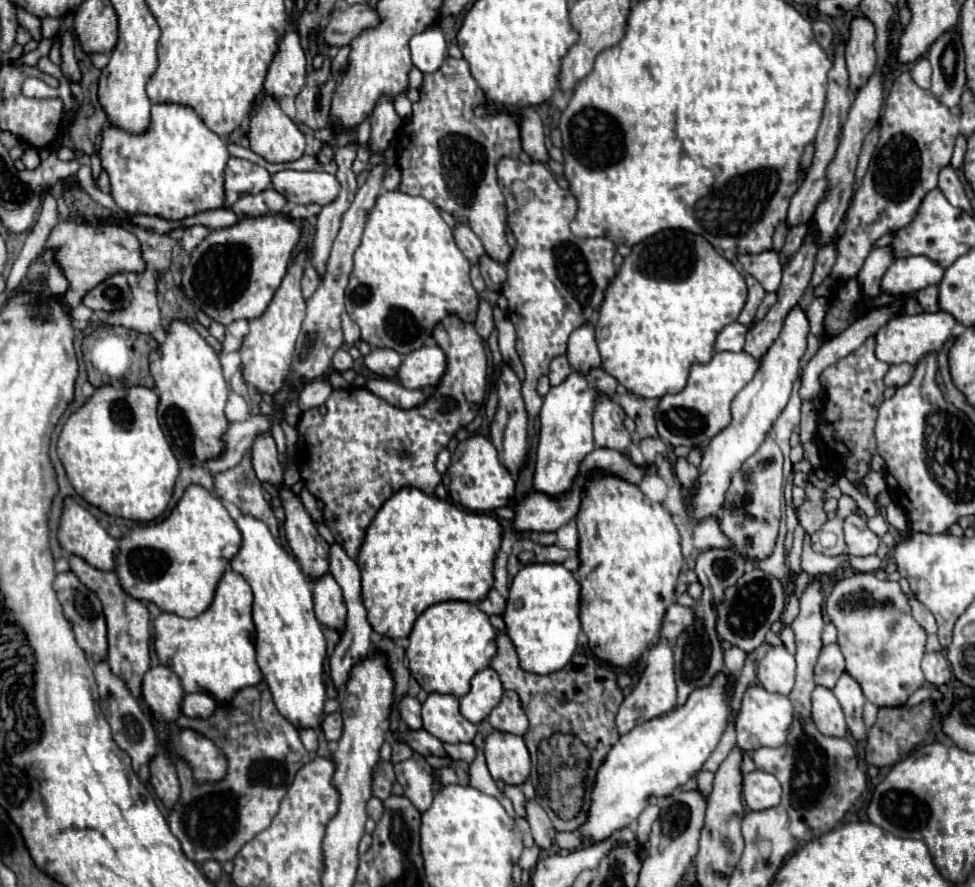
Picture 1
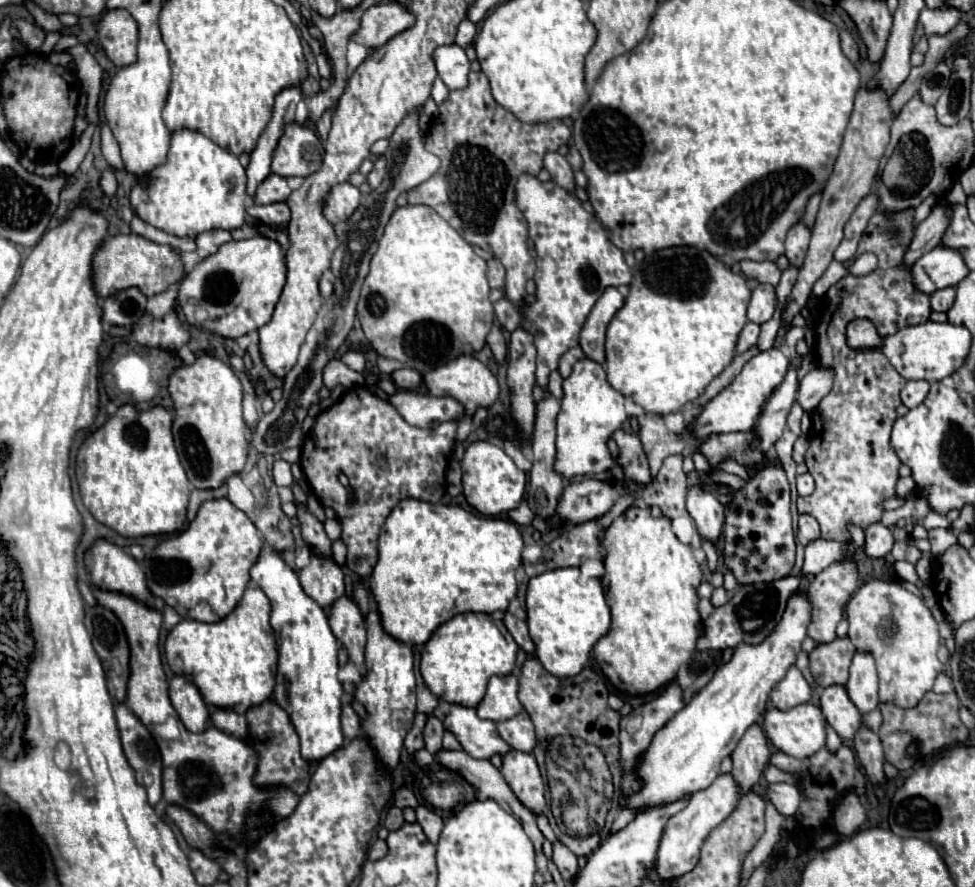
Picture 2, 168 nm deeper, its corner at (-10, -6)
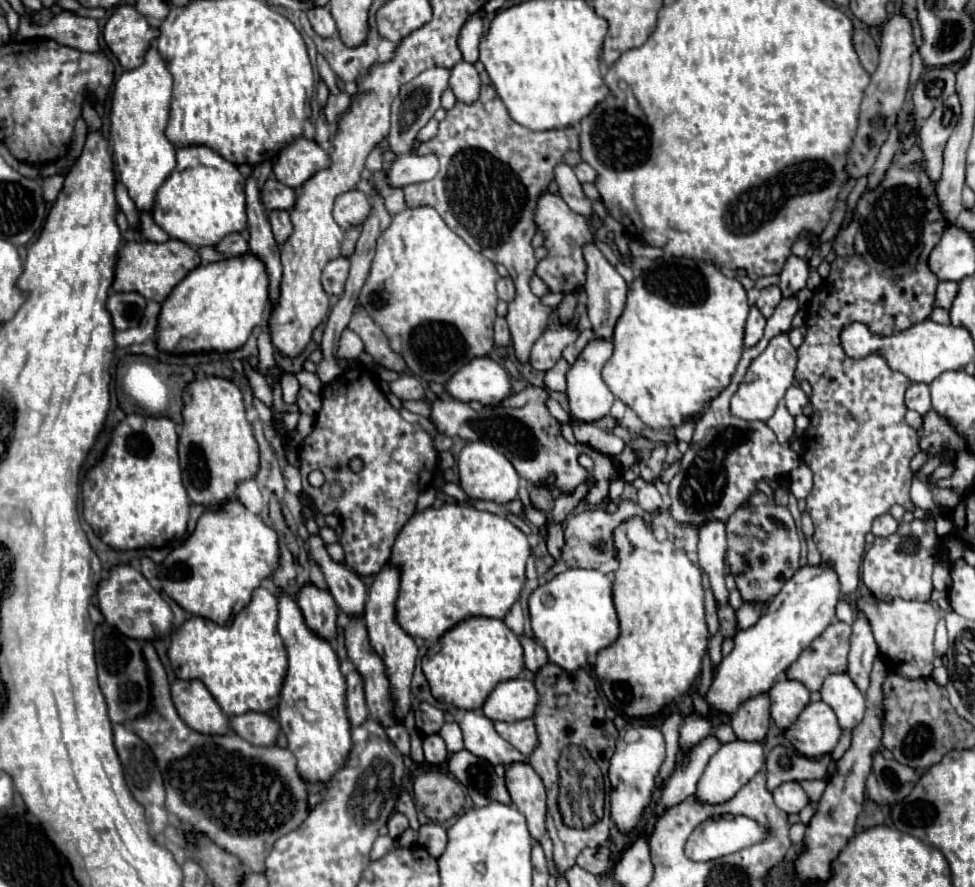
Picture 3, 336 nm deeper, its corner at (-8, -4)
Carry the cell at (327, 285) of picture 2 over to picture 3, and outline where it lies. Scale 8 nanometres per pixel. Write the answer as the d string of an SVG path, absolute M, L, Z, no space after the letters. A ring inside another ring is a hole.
M337 257L333 261L329 261L323 269L323 289L327 291L327 295L341 295L345 281L347 281L347 273L349 273L349 259L347 257Z

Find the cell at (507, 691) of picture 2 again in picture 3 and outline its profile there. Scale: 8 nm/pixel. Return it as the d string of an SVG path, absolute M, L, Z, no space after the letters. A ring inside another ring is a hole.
M527 679L503 681L487 697L483 713L491 721L521 721L535 715L539 703L539 693L535 685Z

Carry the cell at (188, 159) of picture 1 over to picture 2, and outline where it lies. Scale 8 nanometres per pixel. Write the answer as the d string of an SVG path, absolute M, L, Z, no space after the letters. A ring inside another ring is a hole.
M179 129L171 133L171 147L167 153L165 163L155 167L147 177L141 177L131 193L129 193L129 203L131 211L141 217L145 223L177 237L189 237L195 239L199 233L209 231L209 229L237 229L245 223L245 203L247 203L247 191L245 191L245 167L239 163L239 159L219 147L215 141L205 137L199 131L191 129Z

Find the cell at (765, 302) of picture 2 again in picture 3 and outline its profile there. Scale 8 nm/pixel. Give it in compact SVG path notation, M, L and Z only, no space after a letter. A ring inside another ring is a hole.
M771 285L771 287L761 289L761 295L759 295L759 299L757 299L757 307L759 307L759 311L761 311L765 317L771 317L781 299L783 299L783 297L781 297L779 287L777 287L777 285Z

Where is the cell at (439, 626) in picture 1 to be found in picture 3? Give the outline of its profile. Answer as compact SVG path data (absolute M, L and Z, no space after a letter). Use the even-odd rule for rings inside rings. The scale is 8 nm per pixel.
M471 617L449 629L423 657L423 673L437 701L457 709L481 709L489 693L501 681L515 679L523 671L523 647L519 637L501 621Z

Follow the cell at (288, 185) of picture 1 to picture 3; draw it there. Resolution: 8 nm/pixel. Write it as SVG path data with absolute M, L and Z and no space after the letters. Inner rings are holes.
M347 191L337 197L333 217L341 229L361 225L371 213L371 203L361 191Z

